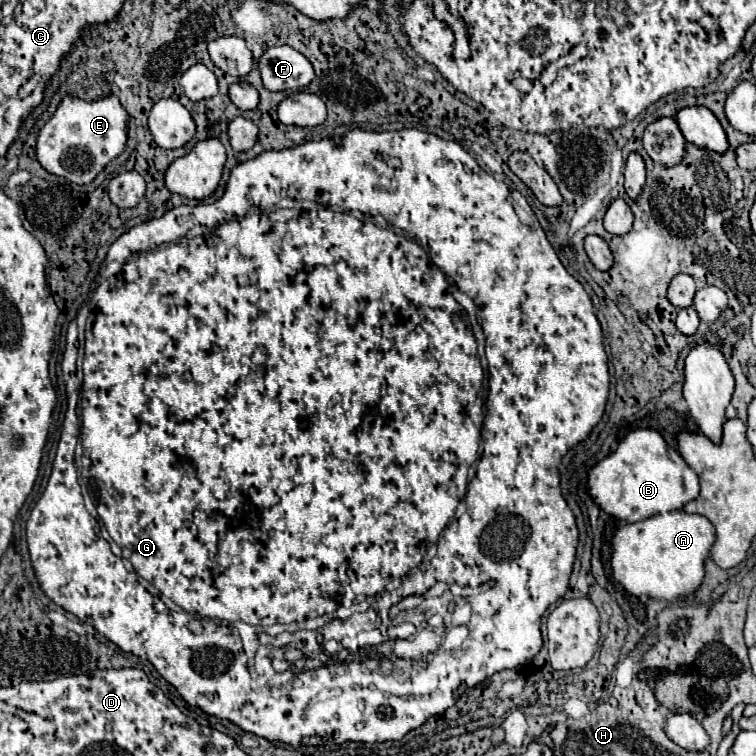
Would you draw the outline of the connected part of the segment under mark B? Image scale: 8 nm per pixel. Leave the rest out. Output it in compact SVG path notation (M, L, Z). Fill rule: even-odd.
M638 428L630 432L616 452L590 470L588 486L594 502L606 514L630 524L654 514L682 510L700 494L696 472L692 472L678 450L668 446L668 442L652 428Z

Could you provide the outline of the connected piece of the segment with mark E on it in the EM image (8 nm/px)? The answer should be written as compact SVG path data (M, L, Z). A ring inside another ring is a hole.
M114 94L92 102L78 96L64 96L50 120L38 130L36 160L54 176L62 176L74 184L90 184L108 162L124 152L128 122L130 114Z

